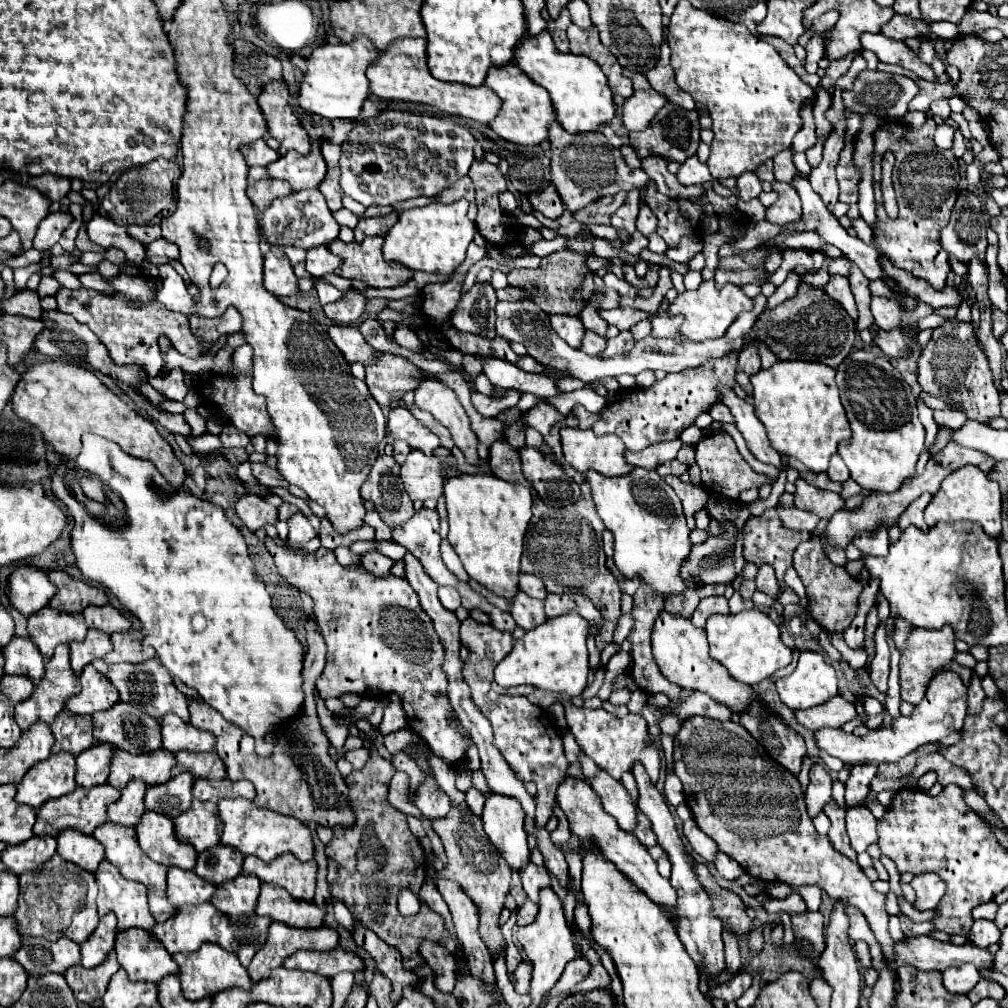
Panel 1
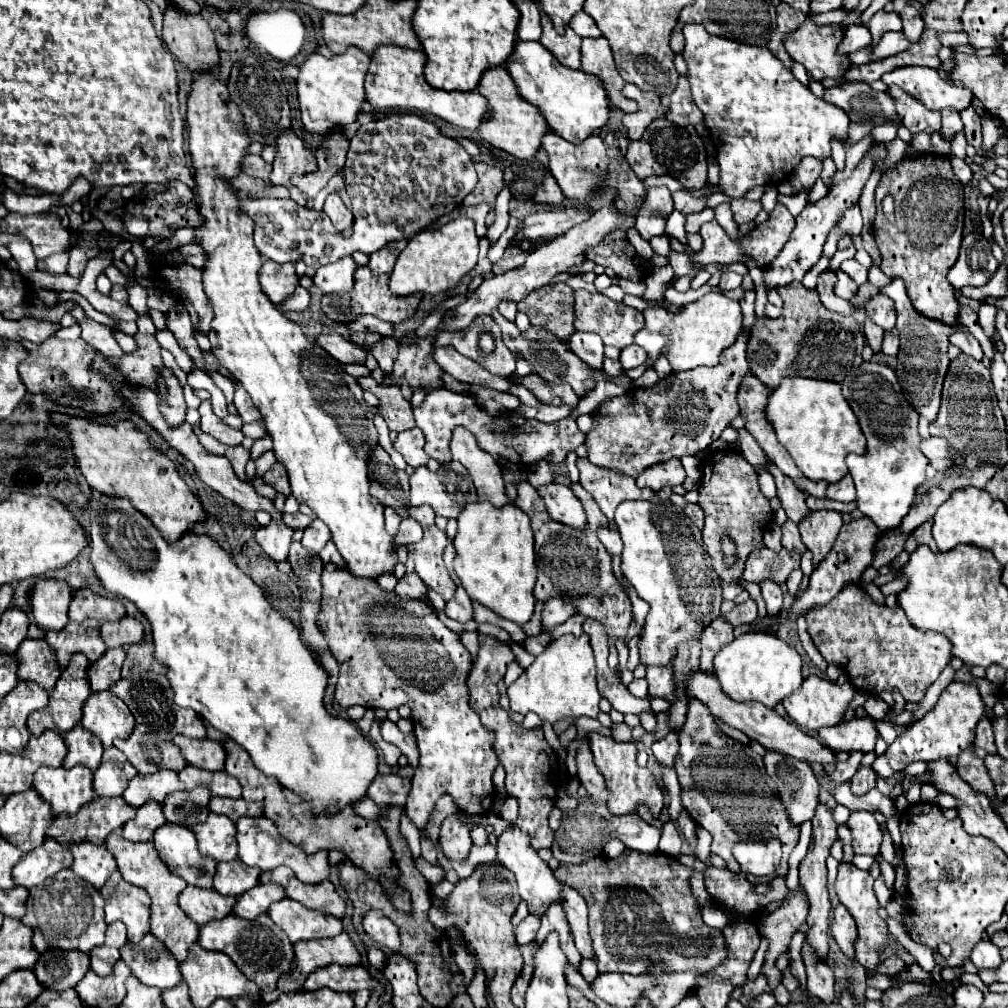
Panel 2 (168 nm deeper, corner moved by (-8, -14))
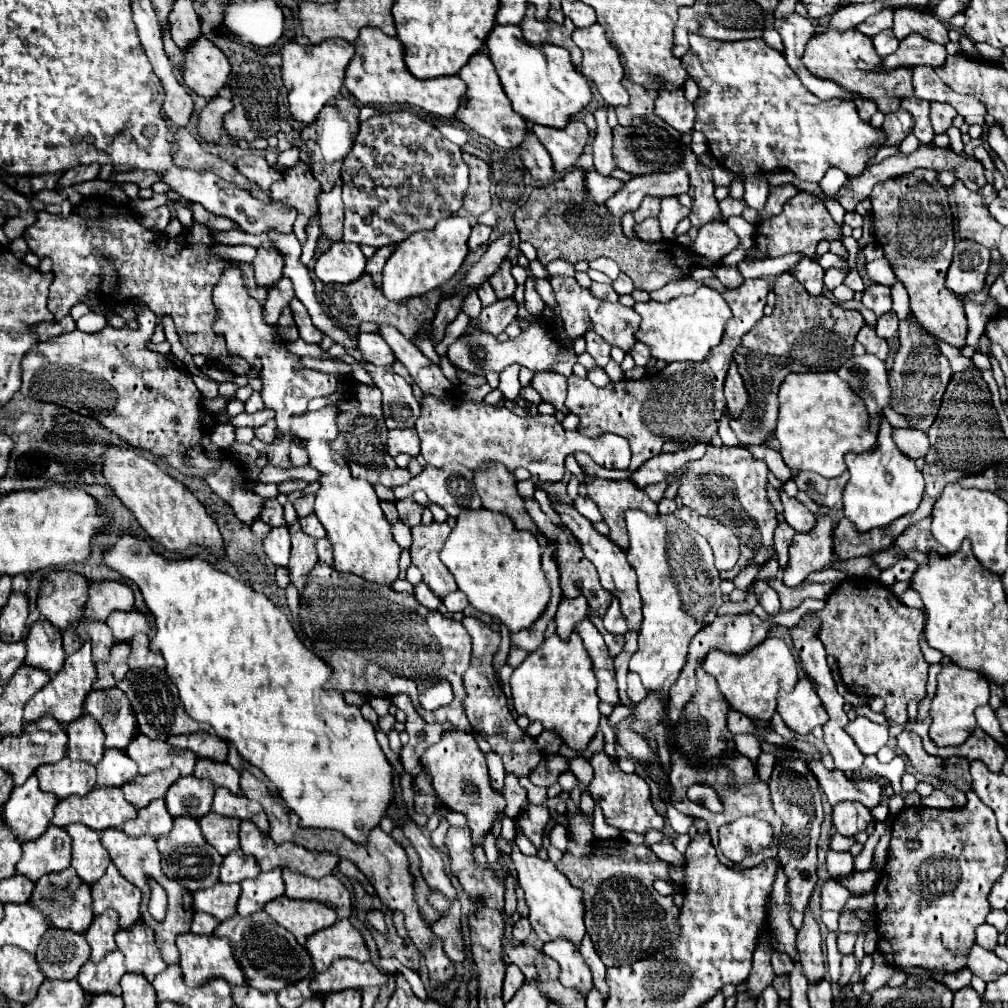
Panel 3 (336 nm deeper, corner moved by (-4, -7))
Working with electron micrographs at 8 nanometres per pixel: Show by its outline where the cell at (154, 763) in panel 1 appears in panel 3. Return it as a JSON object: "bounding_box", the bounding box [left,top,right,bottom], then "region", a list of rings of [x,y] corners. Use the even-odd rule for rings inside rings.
{"bounding_box":[121,768,179,808],"region":[[[167,768],[161,772],[153,772],[147,776],[135,776],[127,784],[121,786],[125,798],[135,806],[135,808],[145,808],[151,800],[163,798],[169,786],[179,778],[177,768]]]}

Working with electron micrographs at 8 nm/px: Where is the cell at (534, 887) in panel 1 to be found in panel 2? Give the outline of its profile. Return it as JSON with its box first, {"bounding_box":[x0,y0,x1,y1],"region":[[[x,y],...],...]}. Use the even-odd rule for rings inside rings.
{"bounding_box":[537,903,581,967],"region":[[[551,903],[541,919],[541,927],[537,931],[537,943],[541,939],[545,939],[545,935],[549,935],[549,931],[557,931],[561,935],[561,947],[565,947],[565,955],[569,955],[569,963],[579,967],[579,959],[581,959],[581,953],[577,951],[575,943],[573,943],[573,935],[569,931],[569,923],[567,923],[567,917],[565,917],[565,911],[561,907],[561,903]]]}

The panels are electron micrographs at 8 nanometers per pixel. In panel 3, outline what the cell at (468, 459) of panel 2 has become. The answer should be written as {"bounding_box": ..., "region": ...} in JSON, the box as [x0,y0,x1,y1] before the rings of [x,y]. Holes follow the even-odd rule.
{"bounding_box":[475,464,547,548],"region":[[[487,464],[487,470],[479,470],[475,474],[475,488],[487,510],[509,516],[515,528],[531,530],[539,540],[539,546],[541,548],[547,546],[547,538],[539,532],[537,524],[525,510],[523,498],[517,494],[515,476],[505,466]]]}

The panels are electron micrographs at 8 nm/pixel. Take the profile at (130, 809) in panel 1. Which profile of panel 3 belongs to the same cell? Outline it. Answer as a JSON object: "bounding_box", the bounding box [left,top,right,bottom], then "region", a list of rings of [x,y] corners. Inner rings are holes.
{"bounding_box":[123,798,173,838],"region":[[[159,798],[159,800],[153,800],[149,806],[141,808],[137,812],[137,818],[129,820],[123,824],[123,832],[127,836],[153,836],[153,838],[159,838],[159,836],[165,836],[171,832],[171,826],[173,826],[173,818],[169,816],[167,808],[165,808],[165,800]]]}

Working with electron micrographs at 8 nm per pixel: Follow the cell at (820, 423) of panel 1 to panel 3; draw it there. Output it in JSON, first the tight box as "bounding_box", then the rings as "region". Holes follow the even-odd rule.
{"bounding_box":[775,372,879,478],"region":[[[805,372],[805,374],[789,374],[779,390],[779,418],[777,418],[777,430],[775,436],[781,444],[781,456],[785,464],[795,470],[811,470],[825,478],[841,476],[847,466],[843,462],[843,456],[847,452],[867,452],[877,444],[877,432],[879,426],[867,430],[865,422],[869,422],[869,412],[865,408],[865,402],[861,396],[835,372]]]}

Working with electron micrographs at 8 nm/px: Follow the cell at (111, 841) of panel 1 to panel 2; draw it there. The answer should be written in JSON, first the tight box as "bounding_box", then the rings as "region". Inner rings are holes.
{"bounding_box":[105,833,199,961],"region":[[[113,833],[105,841],[105,847],[115,857],[123,879],[149,893],[149,897],[153,901],[153,905],[151,905],[151,933],[165,943],[165,947],[173,953],[173,957],[177,961],[185,961],[187,951],[197,941],[197,931],[199,931],[199,925],[193,923],[193,919],[189,919],[189,915],[185,915],[185,911],[181,911],[181,907],[177,903],[177,895],[187,887],[185,881],[181,877],[173,875],[165,867],[165,863],[161,863],[161,859],[159,859],[151,841],[133,843],[133,841],[123,839],[119,833]]]}

